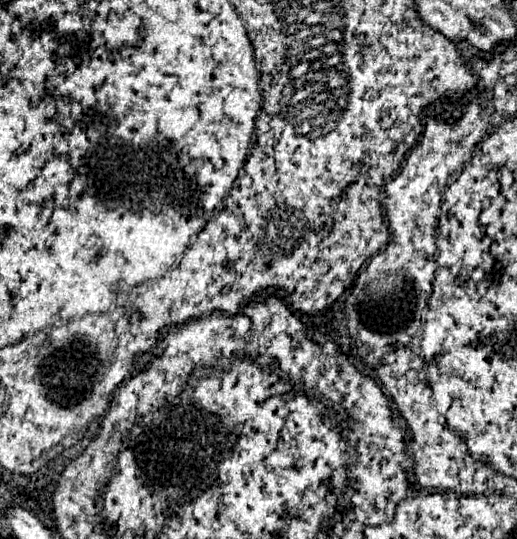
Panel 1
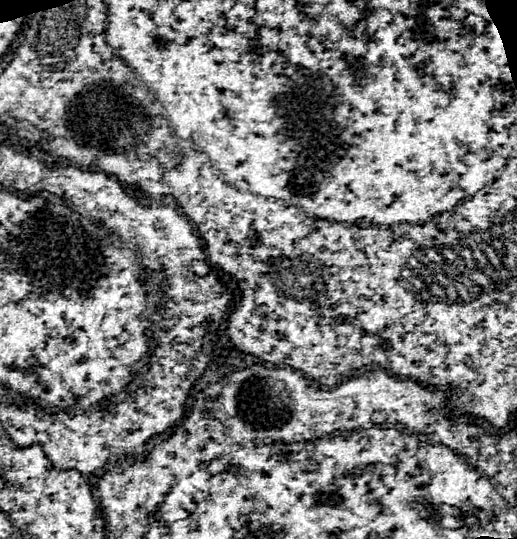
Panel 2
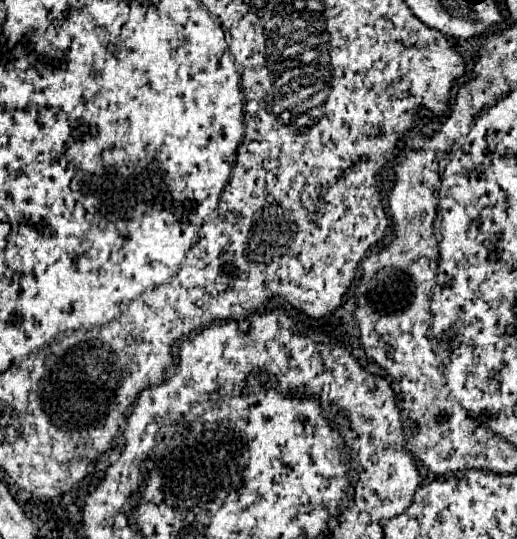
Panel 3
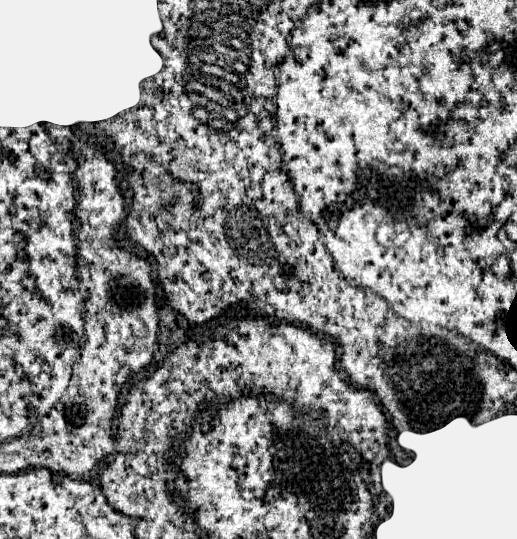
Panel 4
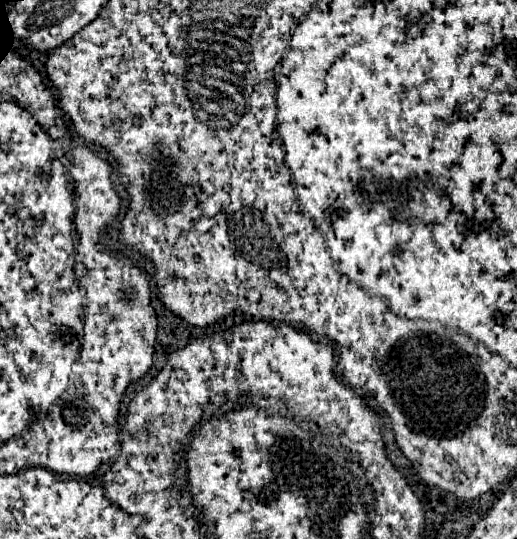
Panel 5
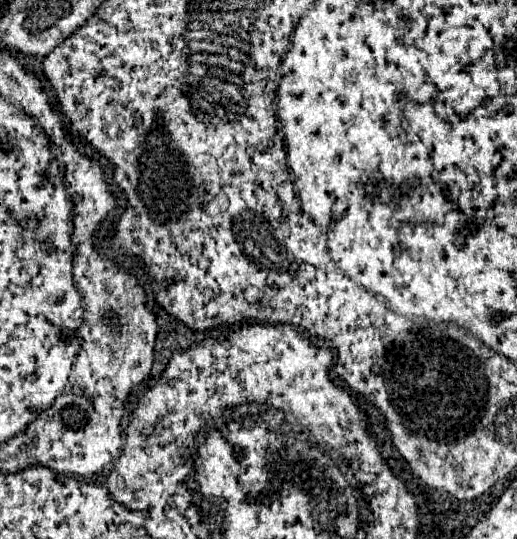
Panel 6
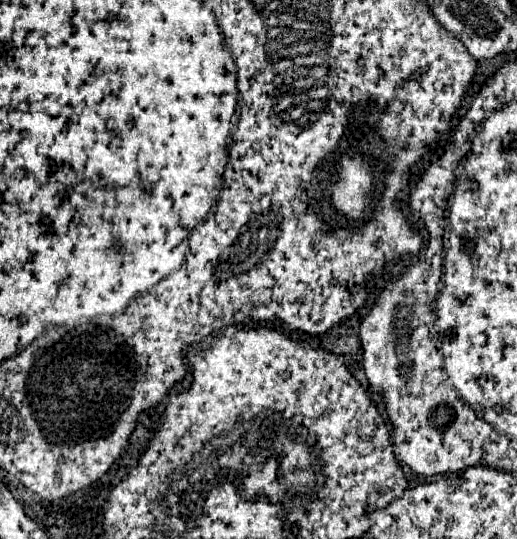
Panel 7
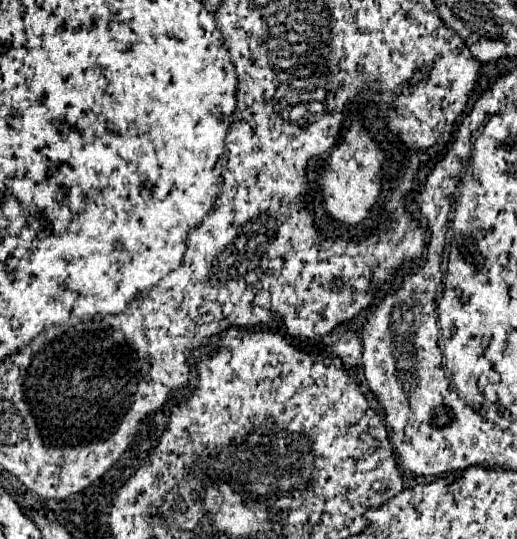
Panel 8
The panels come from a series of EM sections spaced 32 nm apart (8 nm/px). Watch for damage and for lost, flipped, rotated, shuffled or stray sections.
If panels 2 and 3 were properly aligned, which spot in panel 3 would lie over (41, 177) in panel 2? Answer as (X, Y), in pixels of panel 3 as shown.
(124, 464)

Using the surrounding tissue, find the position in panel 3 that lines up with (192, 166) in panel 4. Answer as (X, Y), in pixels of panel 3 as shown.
(324, 166)

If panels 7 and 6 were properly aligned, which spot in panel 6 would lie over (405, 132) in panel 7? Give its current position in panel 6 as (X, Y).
(111, 132)

